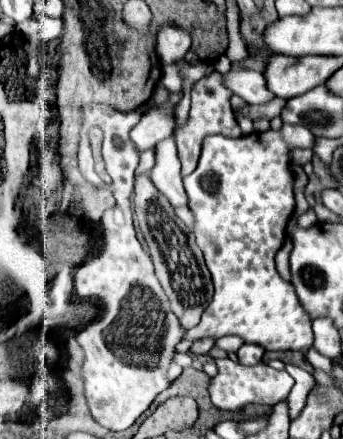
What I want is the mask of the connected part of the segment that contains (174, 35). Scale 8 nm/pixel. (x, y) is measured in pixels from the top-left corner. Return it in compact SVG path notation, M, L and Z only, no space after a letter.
M166 24L158 30L158 46L156 52L162 60L162 64L172 64L180 58L184 58L184 54L188 52L192 44L192 38L186 30L174 26L174 24Z

